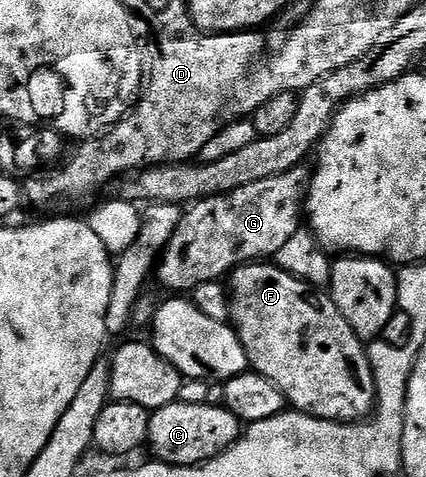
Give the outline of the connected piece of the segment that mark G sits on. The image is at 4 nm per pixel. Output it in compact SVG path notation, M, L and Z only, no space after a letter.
M298 167L289 173L262 179L260 183L196 202L182 216L177 230L166 243L155 277L167 288L174 289L174 294L185 295L199 287L199 283L228 278L241 265L276 258L279 247L303 225L307 196L307 173L303 170Z

